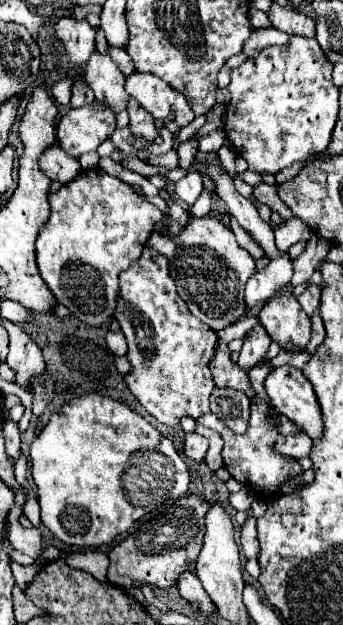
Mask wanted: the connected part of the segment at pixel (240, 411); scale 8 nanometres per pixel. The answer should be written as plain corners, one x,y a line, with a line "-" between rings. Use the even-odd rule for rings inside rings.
214,388
210,396
210,410
212,414
220,416
220,420
236,434
244,434
248,428
250,418
250,400
244,392

